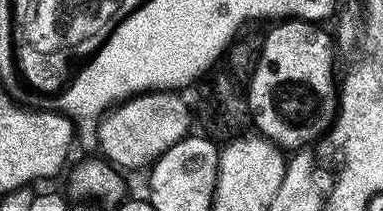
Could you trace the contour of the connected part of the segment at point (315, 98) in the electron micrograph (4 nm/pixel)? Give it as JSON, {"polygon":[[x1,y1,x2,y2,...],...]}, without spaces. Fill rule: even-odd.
{"polygon":[[283,19,275,25,272,29,266,30,266,37,264,39,264,47,260,51,259,62,256,65,255,73,252,75,249,84,245,89,245,96,252,111,252,119,254,121,254,128,258,130,262,136,266,137,268,141,272,141,274,145,278,145,284,151,303,151,322,135,323,132,330,130,337,121,337,110,341,104,340,94,337,92,337,81,335,85,335,53,337,54,337,45,329,34,323,30,322,24,313,21,301,21,298,19]]}

